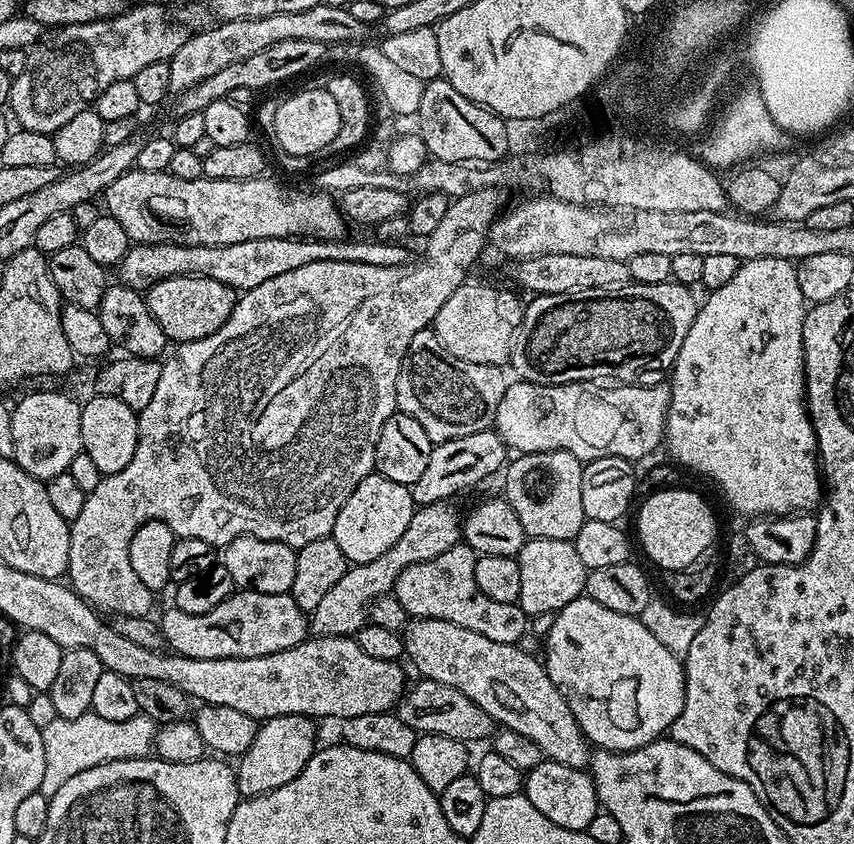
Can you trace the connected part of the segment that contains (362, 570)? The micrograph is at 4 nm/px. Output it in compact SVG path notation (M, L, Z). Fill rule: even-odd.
M439 500L433 504L421 504L410 518L410 526L402 533L402 538L390 546L374 562L353 564L346 574L334 582L331 590L322 597L322 602L310 614L310 628L318 636L351 636L364 627L368 620L368 608L372 601L380 596L387 596L398 582L398 574L406 566L414 566L418 562L426 562L430 558L438 558L438 554L446 554L450 546L461 543L462 512L455 508L455 503Z

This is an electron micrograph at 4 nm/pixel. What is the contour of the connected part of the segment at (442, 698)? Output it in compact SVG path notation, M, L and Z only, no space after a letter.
M423 678L407 689L400 697L398 714L406 726L410 726L417 734L442 734L446 738L454 738L465 742L472 740L487 741L494 732L494 721L482 706L470 702L466 694L454 690L454 686L446 686L442 682L434 682Z

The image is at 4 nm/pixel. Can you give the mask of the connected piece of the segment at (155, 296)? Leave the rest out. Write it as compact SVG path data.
M175 276L153 284L147 289L146 299L150 314L154 314L154 322L162 326L173 345L178 345L206 338L221 328L234 310L238 293L222 282L214 282L214 278Z

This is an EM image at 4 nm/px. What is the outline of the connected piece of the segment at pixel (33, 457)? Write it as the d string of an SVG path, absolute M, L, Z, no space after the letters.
M32 392L24 396L11 409L13 426L13 452L11 459L26 474L30 474L35 480L48 481L58 474L68 470L70 462L82 451L82 418L80 417L81 401L71 400L64 392Z

